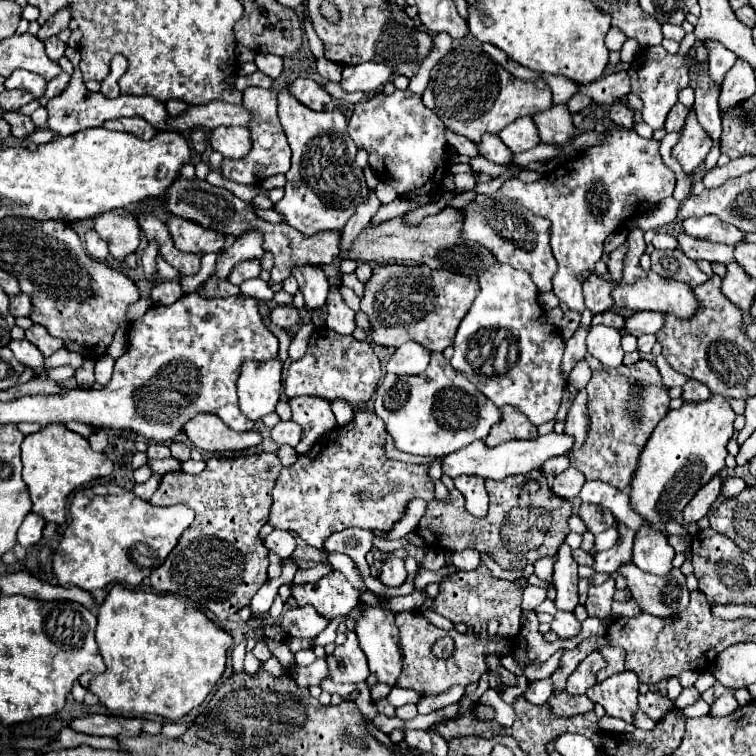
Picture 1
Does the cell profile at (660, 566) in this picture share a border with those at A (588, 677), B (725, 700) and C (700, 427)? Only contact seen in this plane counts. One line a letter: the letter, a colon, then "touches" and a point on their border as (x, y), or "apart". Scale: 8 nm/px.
A: apart
B: apart
C: touches (655, 525)

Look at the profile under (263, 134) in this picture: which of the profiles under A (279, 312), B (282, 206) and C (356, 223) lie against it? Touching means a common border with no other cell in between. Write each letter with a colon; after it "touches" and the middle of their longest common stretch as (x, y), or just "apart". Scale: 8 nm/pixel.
A: apart
B: touches (284, 133)
C: apart

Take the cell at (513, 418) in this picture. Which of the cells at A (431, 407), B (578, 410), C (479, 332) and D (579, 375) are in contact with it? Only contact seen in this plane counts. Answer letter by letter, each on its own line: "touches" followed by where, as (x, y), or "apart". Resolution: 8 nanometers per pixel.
A: touches (495, 424)
B: apart
C: touches (521, 412)
D: apart

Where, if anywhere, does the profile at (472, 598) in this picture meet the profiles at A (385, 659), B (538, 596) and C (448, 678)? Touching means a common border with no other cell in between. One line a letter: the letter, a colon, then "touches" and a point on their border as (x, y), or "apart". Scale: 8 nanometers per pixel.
A: apart
B: touches (522, 600)
C: touches (505, 637)

